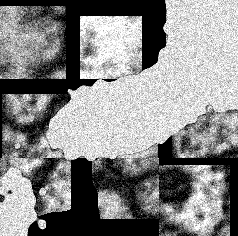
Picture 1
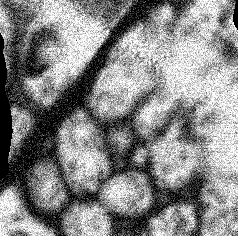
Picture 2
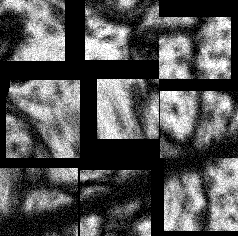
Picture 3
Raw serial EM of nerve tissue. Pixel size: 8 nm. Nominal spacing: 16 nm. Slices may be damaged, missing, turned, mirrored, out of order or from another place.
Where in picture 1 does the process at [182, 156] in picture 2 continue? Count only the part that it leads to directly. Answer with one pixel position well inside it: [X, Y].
[19, 158]

